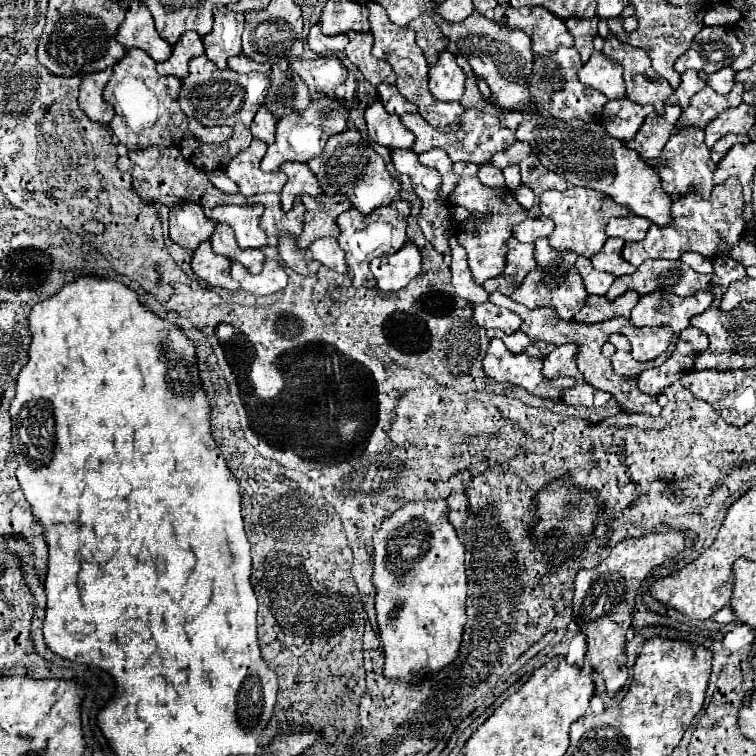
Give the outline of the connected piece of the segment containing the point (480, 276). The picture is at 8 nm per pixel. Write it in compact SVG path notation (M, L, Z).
M457 162L453 164L455 174L459 174L459 182L455 190L449 194L449 202L452 206L463 206L467 210L477 210L479 214L487 214L489 218L481 220L477 216L461 222L457 226L457 242L467 250L467 262L473 272L473 278L477 284L483 284L485 280L499 276L505 270L505 242L511 238L511 230L515 224L523 222L527 218L527 212L523 206L513 198L509 188L489 188L479 178L479 166L471 162Z

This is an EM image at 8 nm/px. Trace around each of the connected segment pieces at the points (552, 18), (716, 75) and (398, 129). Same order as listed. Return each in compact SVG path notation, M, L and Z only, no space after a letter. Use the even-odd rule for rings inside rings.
M509 6L505 10L505 18L509 28L529 34L533 52L539 56L557 50L557 46L573 46L573 36L569 34L565 22L541 6L525 6L519 10Z
M723 68L719 72L713 72L713 74L701 74L701 78L717 92L717 94L729 94L733 84L735 84L735 70L733 68Z
M373 102L365 112L369 138L385 148L411 150L415 136L401 124L399 116L389 114L381 102Z

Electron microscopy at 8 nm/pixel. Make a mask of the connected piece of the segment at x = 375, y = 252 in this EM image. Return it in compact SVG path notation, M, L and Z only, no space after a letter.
M397 200L385 208L377 208L369 216L363 216L355 208L349 208L347 212L337 216L337 224L341 228L341 234L337 240L339 240L341 250L345 252L345 260L349 264L349 272L353 276L353 286L357 286L357 288L373 286L369 262L377 256L385 256L385 254L393 254L393 252L401 250L401 246L407 240L405 228L407 228L409 214L411 214L411 204L407 200Z

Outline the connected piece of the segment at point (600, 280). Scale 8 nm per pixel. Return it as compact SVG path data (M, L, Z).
M577 256L577 262L575 262L583 282L585 282L585 288L589 294L597 294L597 296L605 296L609 286L613 284L615 276L609 274L609 272L597 272L593 270L591 266L591 260L585 258L585 256Z

